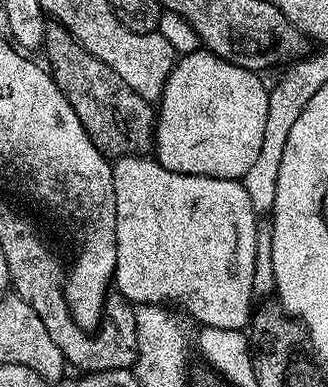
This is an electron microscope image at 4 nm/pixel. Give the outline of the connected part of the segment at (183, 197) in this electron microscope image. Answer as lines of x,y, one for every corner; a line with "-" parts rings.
144,155
115,158
112,167
114,179
114,199
116,200
116,276
114,289
119,296
129,303
136,305
163,305
173,307
177,305
185,309
200,325
209,325
212,329
244,329
249,328
253,319
254,305
254,271
255,249
257,241
258,224
256,218
258,212
250,201
246,187
240,181
219,181
216,177
199,177
198,175
186,175
166,171
155,160

